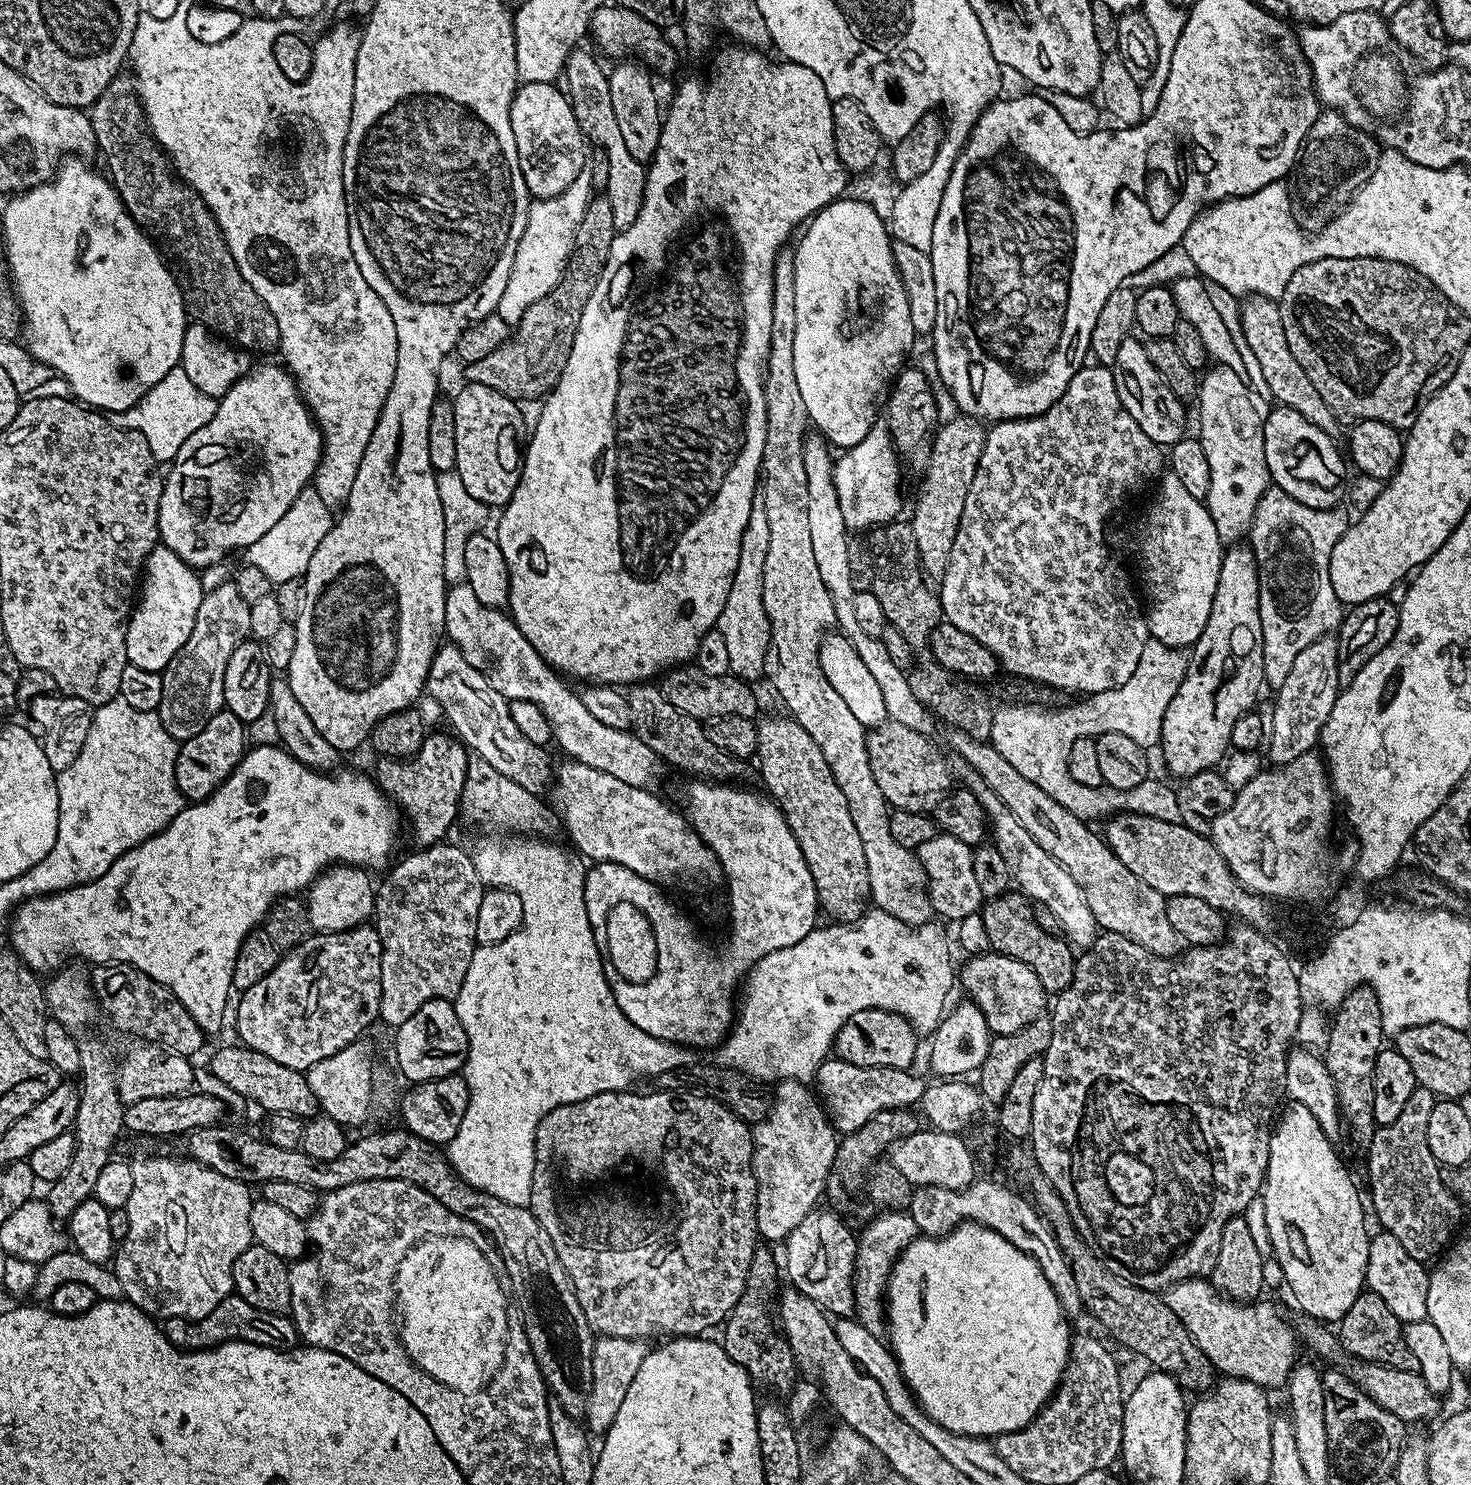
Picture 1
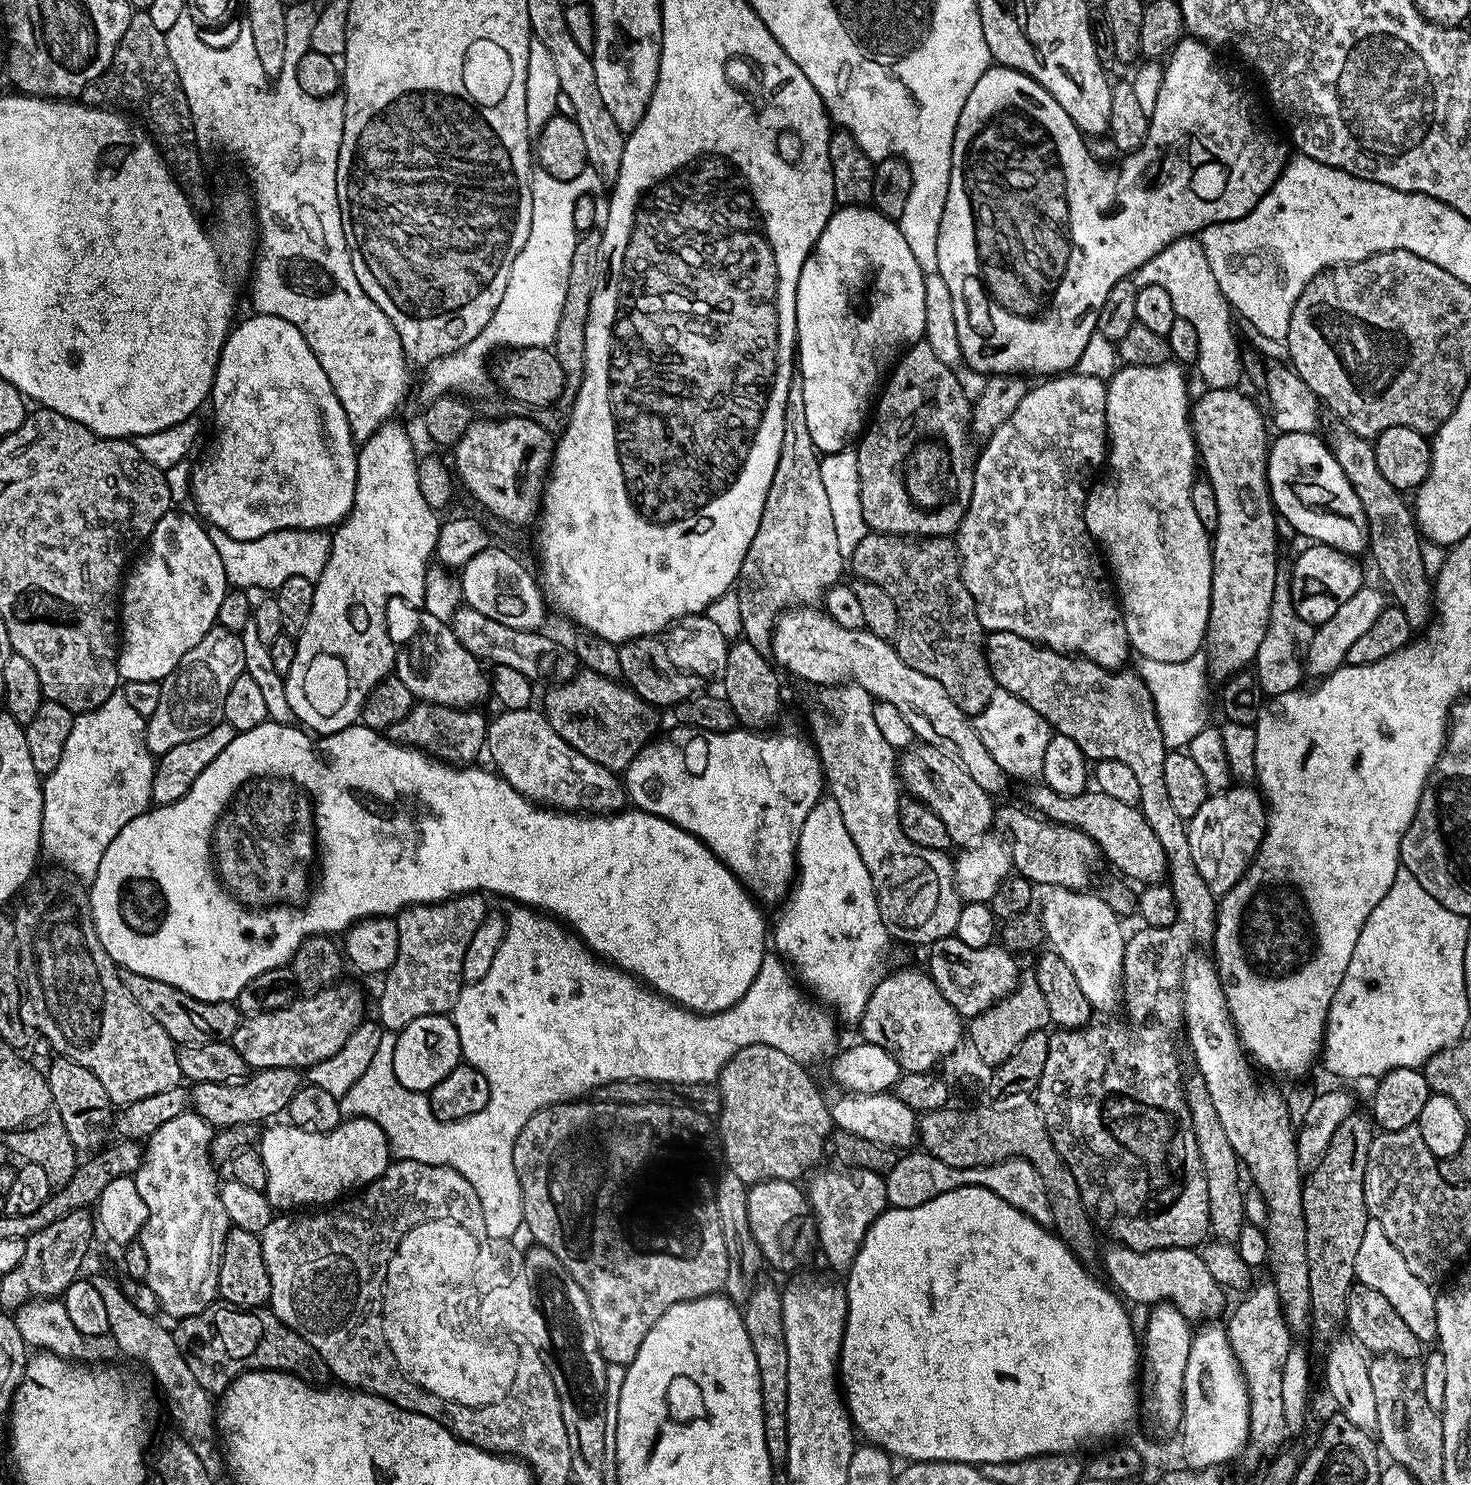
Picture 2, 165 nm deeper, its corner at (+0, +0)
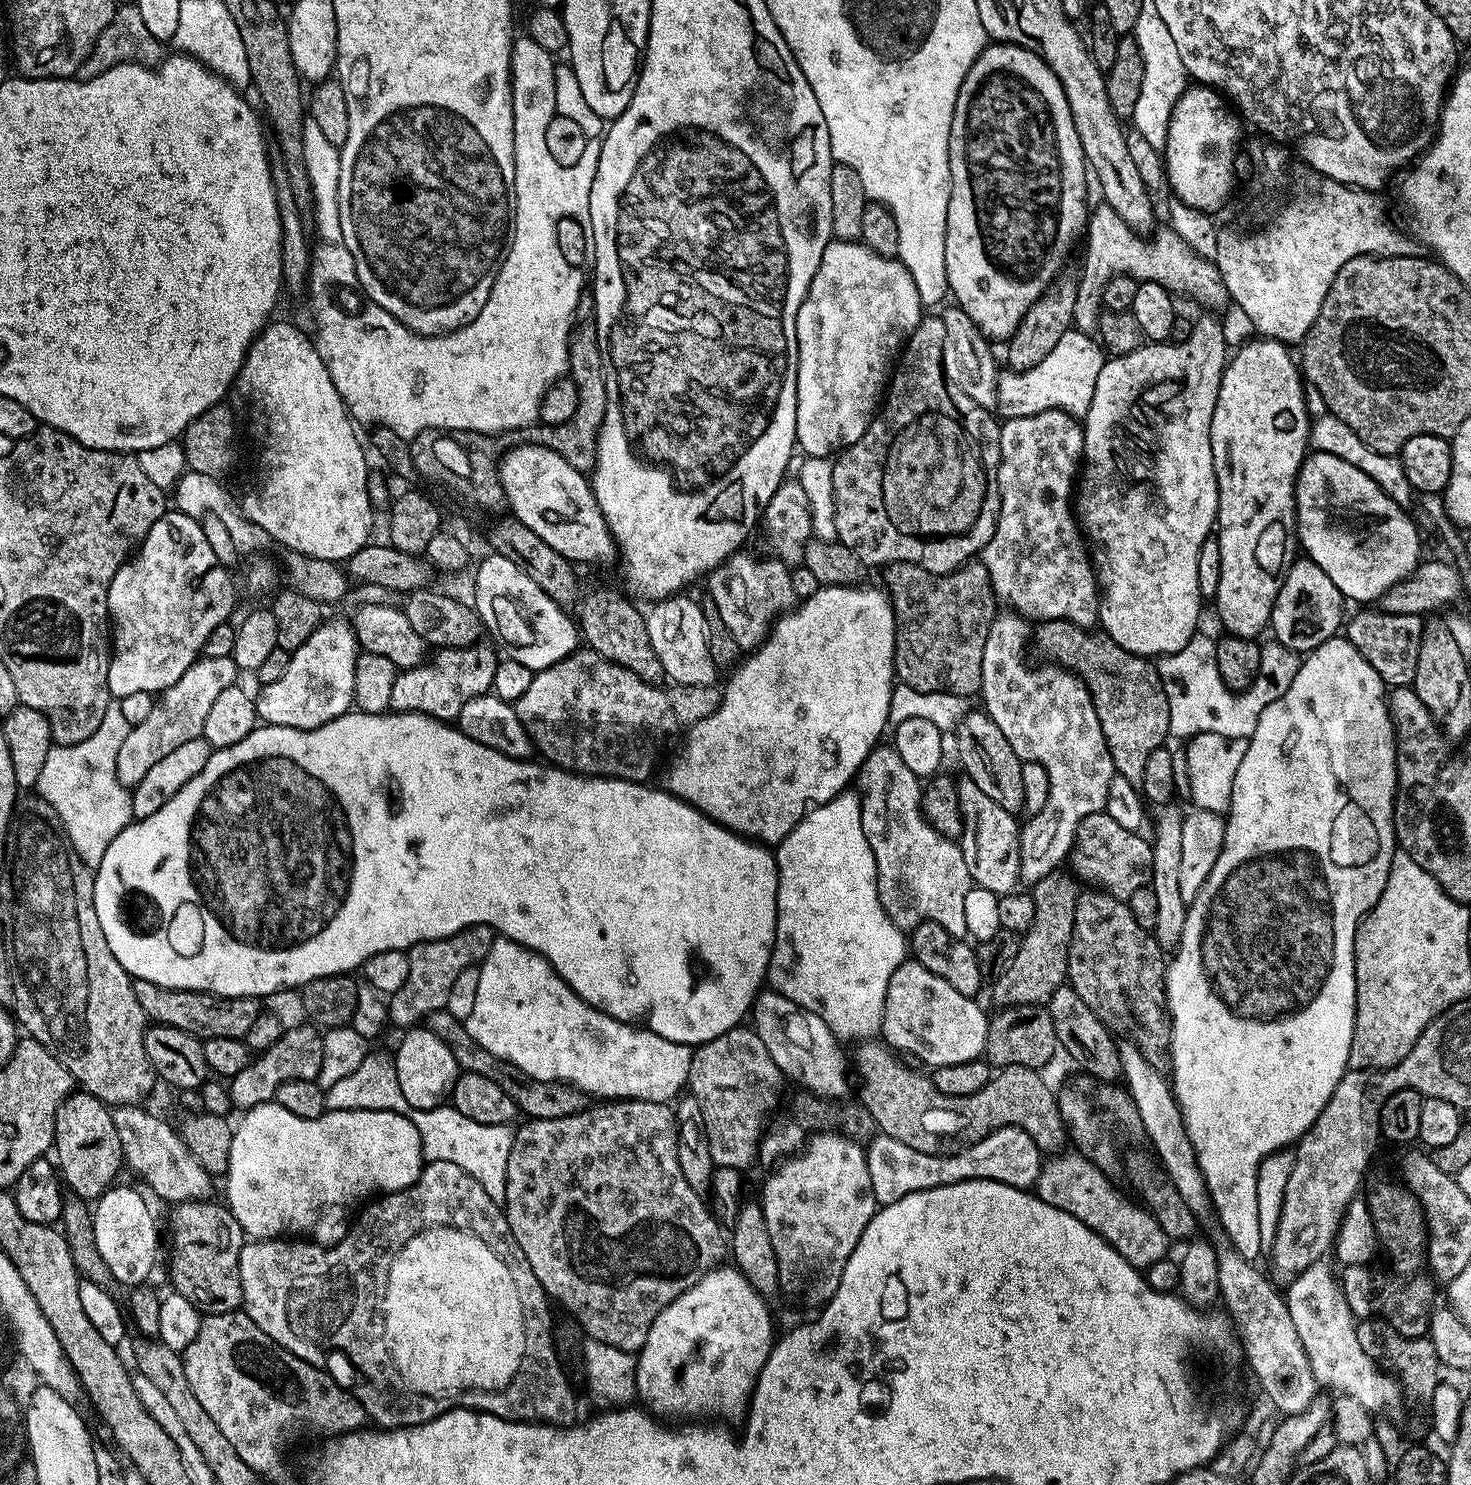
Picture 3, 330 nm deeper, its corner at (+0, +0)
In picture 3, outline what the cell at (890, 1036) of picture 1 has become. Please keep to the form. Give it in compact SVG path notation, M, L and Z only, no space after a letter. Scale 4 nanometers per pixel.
M905 959L898 970L890 974L879 1035L897 1053L909 1052L932 1068L981 1059L990 1016L976 1002L971 996L958 994L958 990L954 990L946 978L930 974L930 970L926 970L926 966L918 961Z

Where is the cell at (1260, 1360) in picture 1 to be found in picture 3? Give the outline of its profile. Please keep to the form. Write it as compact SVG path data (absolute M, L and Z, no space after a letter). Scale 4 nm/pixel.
M1076 1150L1068 1151L1049 1155L1043 1161L1034 1187L1036 1195L1042 1198L1042 1202L1050 1202L1050 1206L1058 1206L1058 1210L1066 1210L1066 1214L1074 1214L1078 1222L1090 1226L1090 1230L1094 1230L1106 1243L1114 1246L1114 1250L1118 1250L1118 1254L1122 1254L1122 1258L1126 1258L1126 1262L1130 1262L1135 1268L1147 1270L1154 1262L1165 1259L1169 1255L1169 1238L1162 1230L1162 1226L1154 1222L1148 1209L1137 1203L1135 1199L1126 1200L1120 1193L1115 1192L1111 1182L1104 1177L1107 1176L1105 1171L1097 1167L1087 1156L1080 1155Z

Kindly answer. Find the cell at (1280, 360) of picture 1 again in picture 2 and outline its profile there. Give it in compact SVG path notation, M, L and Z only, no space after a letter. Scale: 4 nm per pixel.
M1332 422L1328 428L1326 443L1329 452L1334 454L1338 466L1342 466L1342 474L1350 478L1350 486L1354 486L1354 494L1358 494L1358 502L1362 502L1362 511L1368 523L1367 551L1372 552L1372 560L1384 579L1383 587L1394 599L1395 607L1406 614L1410 626L1414 630L1427 629L1434 616L1434 584L1428 577L1422 564L1420 543L1422 533L1414 519L1413 509L1406 501L1405 493L1399 492L1382 473L1378 471L1378 462L1374 458L1373 441L1366 436L1354 434L1350 426Z

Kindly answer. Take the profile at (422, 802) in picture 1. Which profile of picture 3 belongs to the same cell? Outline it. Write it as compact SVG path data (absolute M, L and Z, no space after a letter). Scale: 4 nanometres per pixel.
M477 642L467 648L442 648L435 653L437 656L433 660L431 657L416 668L403 669L397 675L390 694L391 711L425 712L436 720L455 721L470 698L487 696L492 692L498 655L490 645L484 643Z

